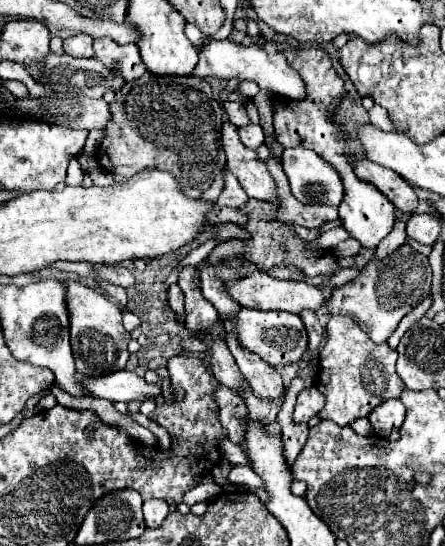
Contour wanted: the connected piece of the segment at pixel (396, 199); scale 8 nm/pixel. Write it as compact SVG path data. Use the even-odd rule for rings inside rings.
M353 160L353 170L359 180L373 184L381 194L385 194L395 208L401 212L413 212L417 208L415 190L397 174L379 164L371 164L369 160Z

